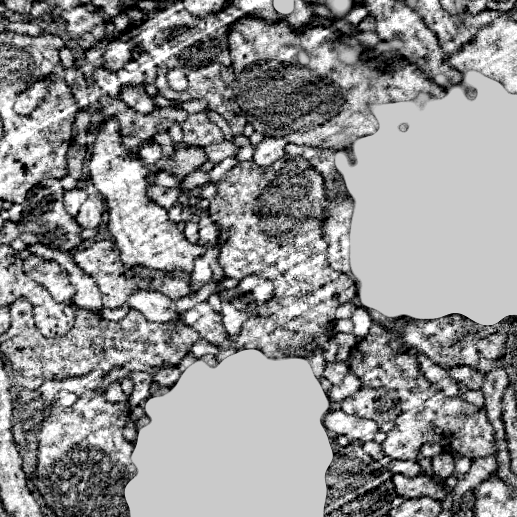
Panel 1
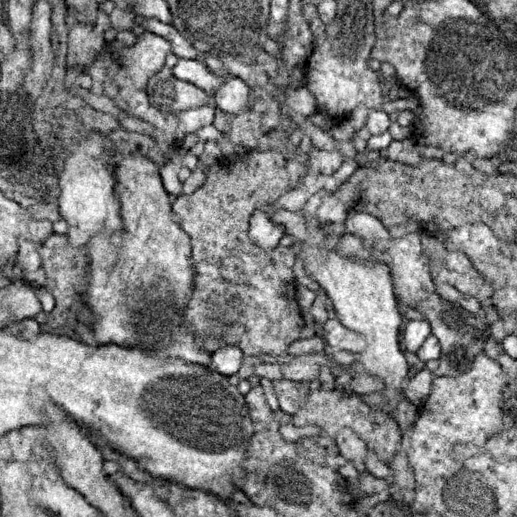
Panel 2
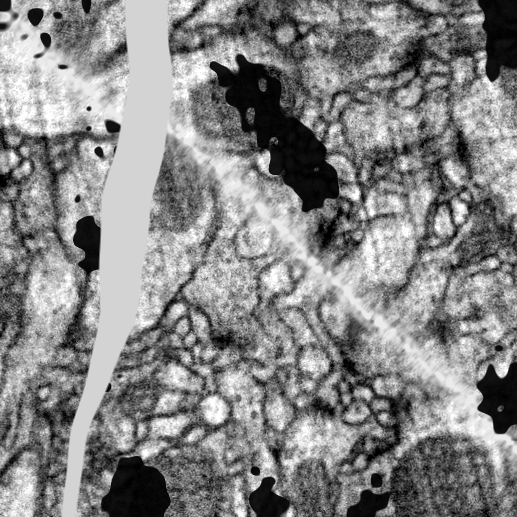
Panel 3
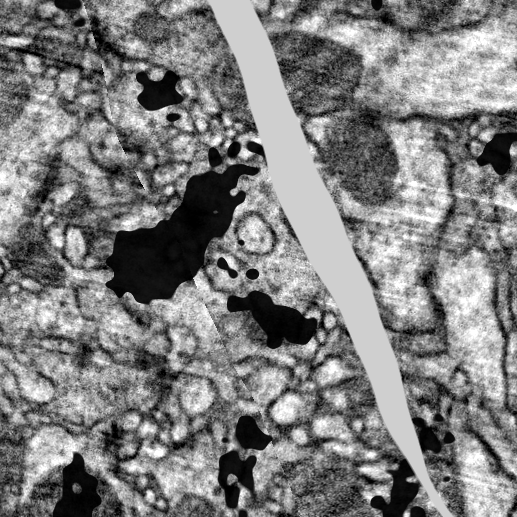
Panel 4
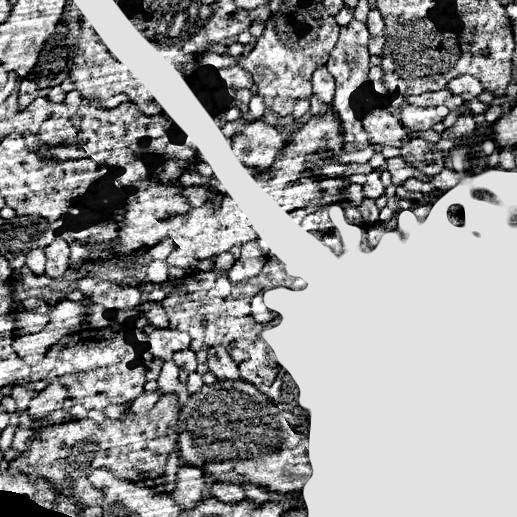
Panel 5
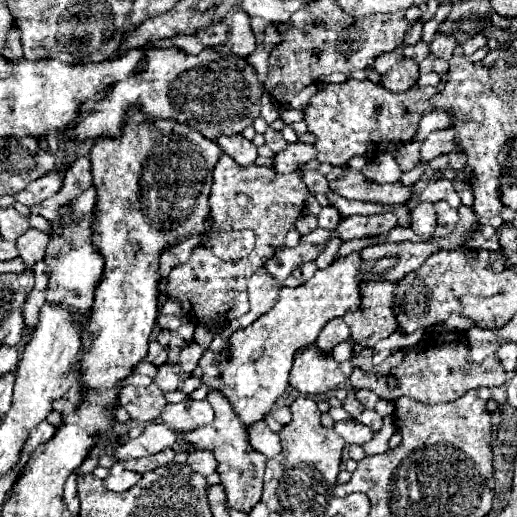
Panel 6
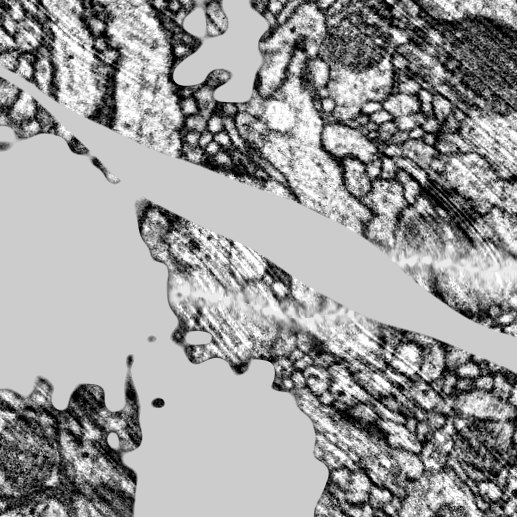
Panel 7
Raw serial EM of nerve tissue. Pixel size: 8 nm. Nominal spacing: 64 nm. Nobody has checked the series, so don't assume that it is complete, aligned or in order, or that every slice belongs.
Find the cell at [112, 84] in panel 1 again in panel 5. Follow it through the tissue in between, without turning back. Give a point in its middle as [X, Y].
[23, 395]

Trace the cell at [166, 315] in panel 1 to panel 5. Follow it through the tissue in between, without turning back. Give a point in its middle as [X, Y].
[198, 194]

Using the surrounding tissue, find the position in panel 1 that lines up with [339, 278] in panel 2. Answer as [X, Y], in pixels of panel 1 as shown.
[176, 255]

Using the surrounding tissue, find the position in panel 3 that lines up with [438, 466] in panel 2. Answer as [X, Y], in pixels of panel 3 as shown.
[493, 97]

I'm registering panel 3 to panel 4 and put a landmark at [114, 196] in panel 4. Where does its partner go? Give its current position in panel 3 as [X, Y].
[407, 175]

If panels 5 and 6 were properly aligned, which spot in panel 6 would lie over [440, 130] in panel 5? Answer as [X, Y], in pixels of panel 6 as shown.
[131, 432]

